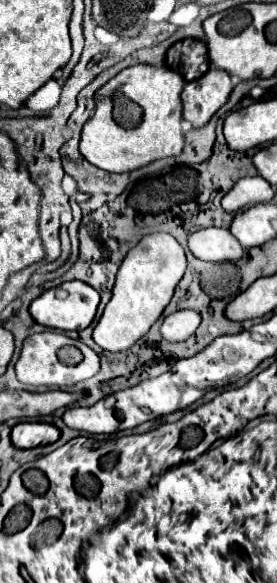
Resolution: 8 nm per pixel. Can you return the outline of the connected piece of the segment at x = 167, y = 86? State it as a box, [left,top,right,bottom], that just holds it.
[80,65,186,173]

